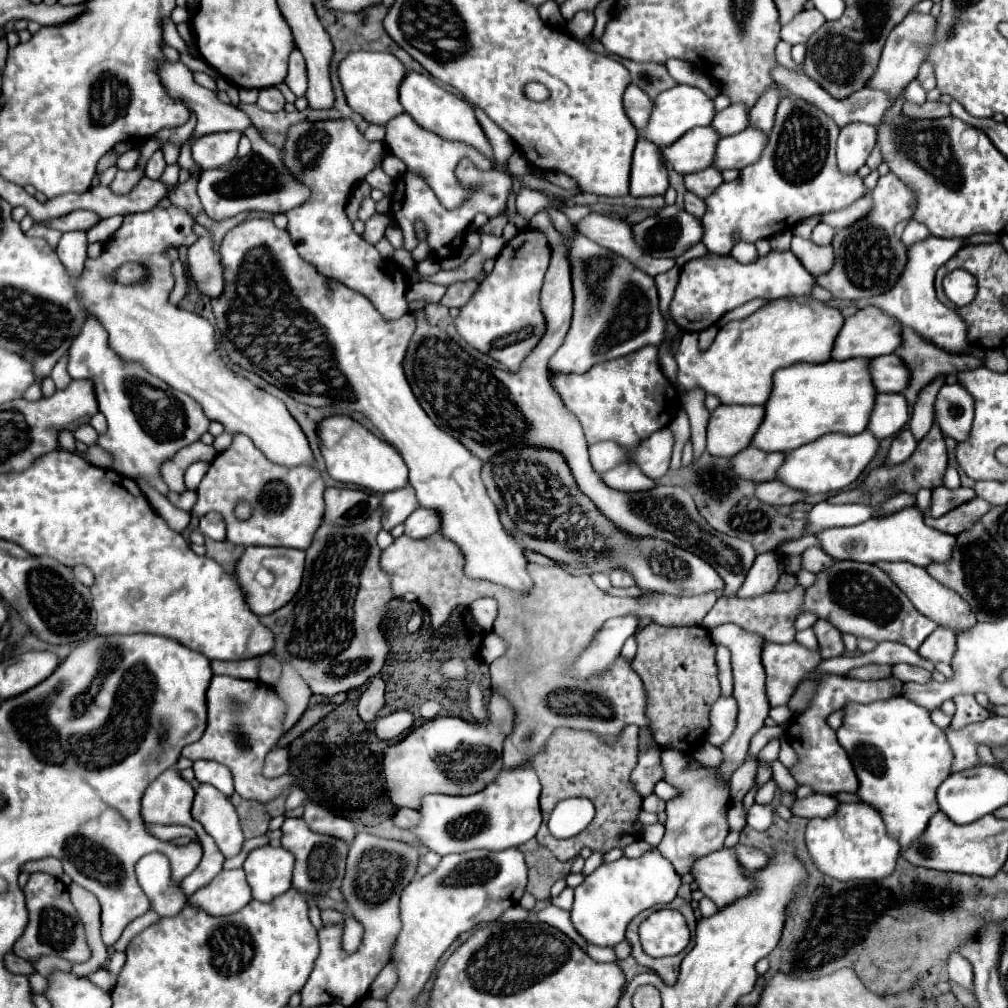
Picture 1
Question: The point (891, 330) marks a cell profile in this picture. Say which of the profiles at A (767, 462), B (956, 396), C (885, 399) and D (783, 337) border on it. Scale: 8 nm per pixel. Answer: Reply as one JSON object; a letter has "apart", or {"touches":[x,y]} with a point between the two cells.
{"A":"apart","B":"apart","C":"apart","D":{"touches":[834,339]}}

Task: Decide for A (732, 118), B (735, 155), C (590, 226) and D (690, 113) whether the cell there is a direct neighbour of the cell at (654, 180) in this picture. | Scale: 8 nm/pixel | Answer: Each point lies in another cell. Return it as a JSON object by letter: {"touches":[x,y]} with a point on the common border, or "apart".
{"A":"apart","B":"apart","C":"apart","D":{"touches":[650,141]}}

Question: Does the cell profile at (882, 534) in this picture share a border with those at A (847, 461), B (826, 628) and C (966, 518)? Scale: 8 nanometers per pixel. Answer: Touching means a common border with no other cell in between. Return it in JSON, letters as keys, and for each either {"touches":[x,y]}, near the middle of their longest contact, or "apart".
{"A":"apart","B":"apart","C":{"touches":[936,528]}}

